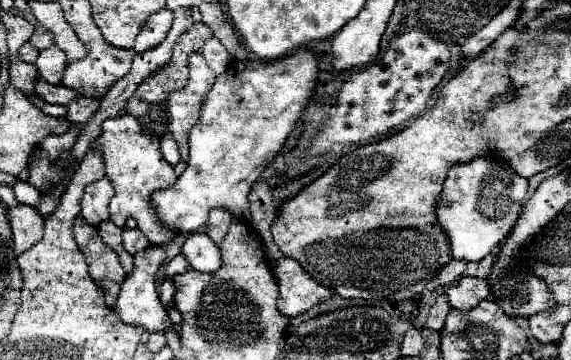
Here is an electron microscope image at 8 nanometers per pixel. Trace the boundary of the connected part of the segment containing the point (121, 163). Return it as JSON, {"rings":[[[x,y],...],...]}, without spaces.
{"rings":[[[122,115],[122,117],[106,119],[102,125],[100,137],[92,145],[102,149],[104,163],[106,163],[106,177],[114,183],[114,189],[116,189],[110,201],[110,217],[114,225],[122,229],[126,220],[134,217],[138,229],[154,245],[167,244],[178,237],[180,233],[172,233],[172,229],[164,225],[152,209],[152,193],[170,187],[178,179],[178,175],[174,173],[174,167],[160,153],[158,137],[146,131],[146,127],[136,117]]]}

